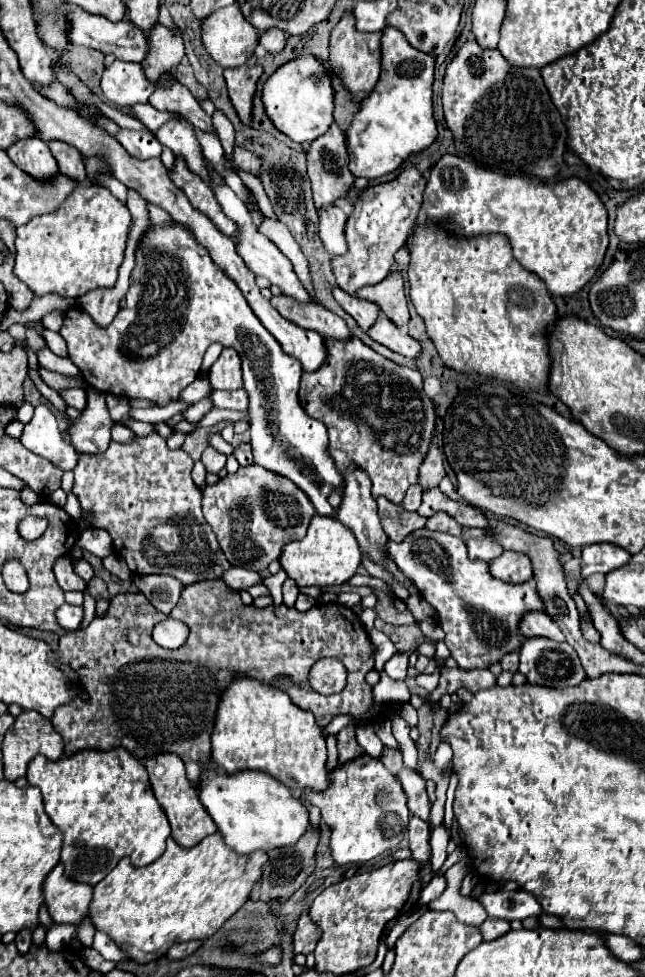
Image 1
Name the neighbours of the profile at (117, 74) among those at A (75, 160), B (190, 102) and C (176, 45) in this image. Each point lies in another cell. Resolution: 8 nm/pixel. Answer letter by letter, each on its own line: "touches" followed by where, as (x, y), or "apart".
A: apart
B: touches (154, 91)
C: touches (146, 77)

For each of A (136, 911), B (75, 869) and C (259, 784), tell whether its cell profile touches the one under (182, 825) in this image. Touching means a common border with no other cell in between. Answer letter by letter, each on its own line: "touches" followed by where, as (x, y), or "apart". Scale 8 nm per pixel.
A: touches (191, 846)
B: touches (156, 797)
C: touches (207, 810)

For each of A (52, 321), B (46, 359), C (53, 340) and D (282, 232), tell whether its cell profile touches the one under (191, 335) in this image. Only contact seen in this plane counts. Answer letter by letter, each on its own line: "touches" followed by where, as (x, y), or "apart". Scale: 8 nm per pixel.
A: touches (62, 322)
B: touches (74, 364)
C: touches (65, 342)
D: apart

